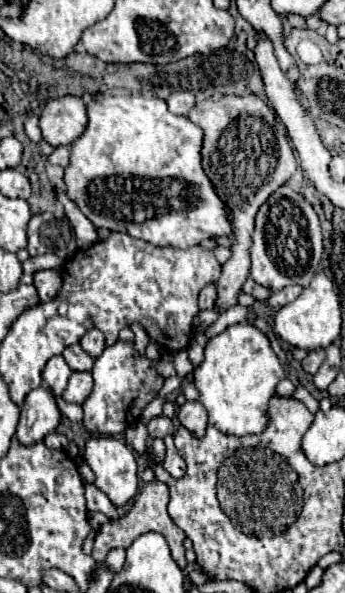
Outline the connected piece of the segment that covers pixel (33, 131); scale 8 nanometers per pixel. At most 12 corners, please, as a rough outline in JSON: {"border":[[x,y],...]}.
{"border":[[29,116],[25,133],[33,142],[42,140],[38,118]]}

